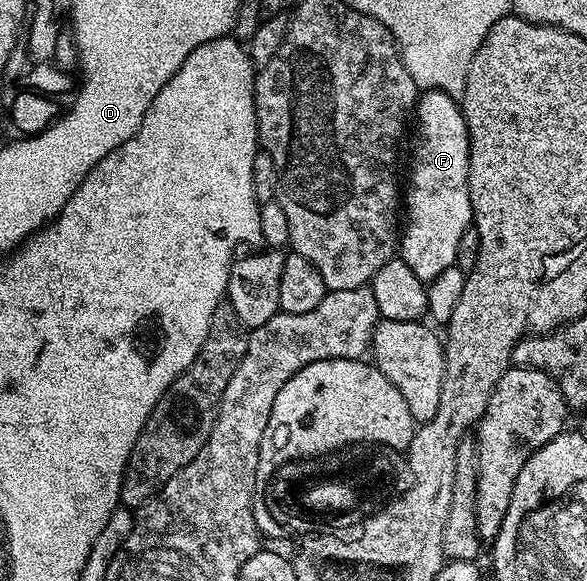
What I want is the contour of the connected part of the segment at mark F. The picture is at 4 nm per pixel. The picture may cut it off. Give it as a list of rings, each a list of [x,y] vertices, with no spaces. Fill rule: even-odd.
[[[431,89],[423,92],[418,98],[416,106],[416,125],[418,121],[418,146],[414,149],[414,166],[410,169],[410,186],[404,189],[404,228],[400,233],[400,260],[408,263],[408,267],[412,267],[412,275],[416,275],[416,279],[429,283],[432,279],[436,279],[436,275],[440,275],[440,271],[444,271],[448,267],[455,265],[456,247],[460,247],[460,238],[463,237],[464,231],[471,228],[474,220],[474,212],[472,211],[472,203],[470,202],[470,192],[468,191],[468,175],[470,174],[470,136],[468,135],[468,127],[466,126],[466,116],[462,114],[462,106],[455,98],[450,97],[447,93],[440,92],[439,89]]]

